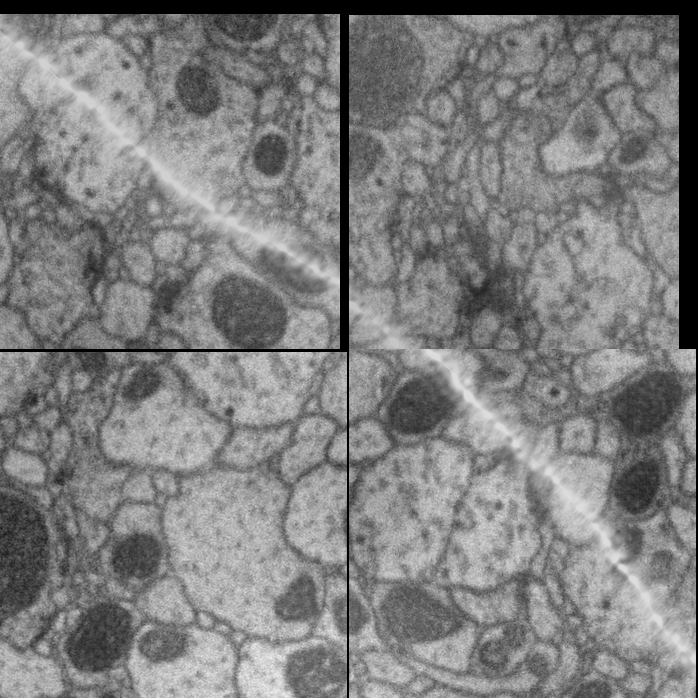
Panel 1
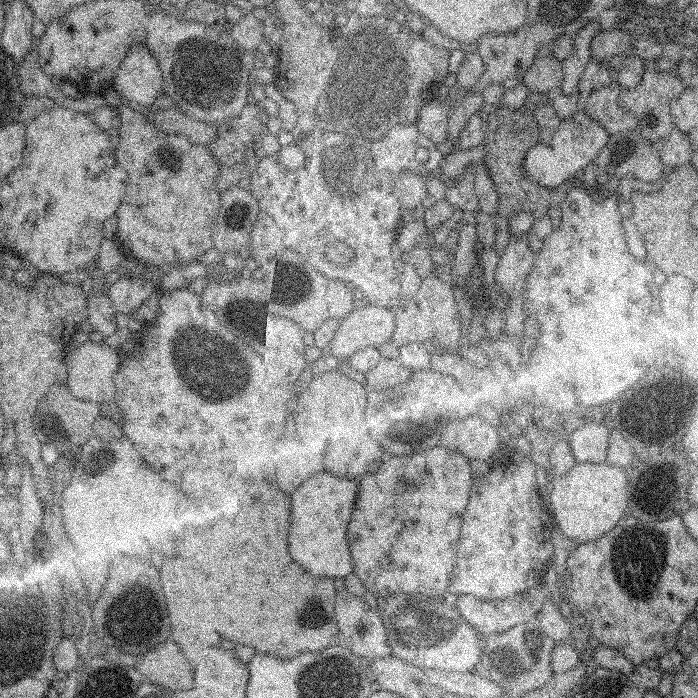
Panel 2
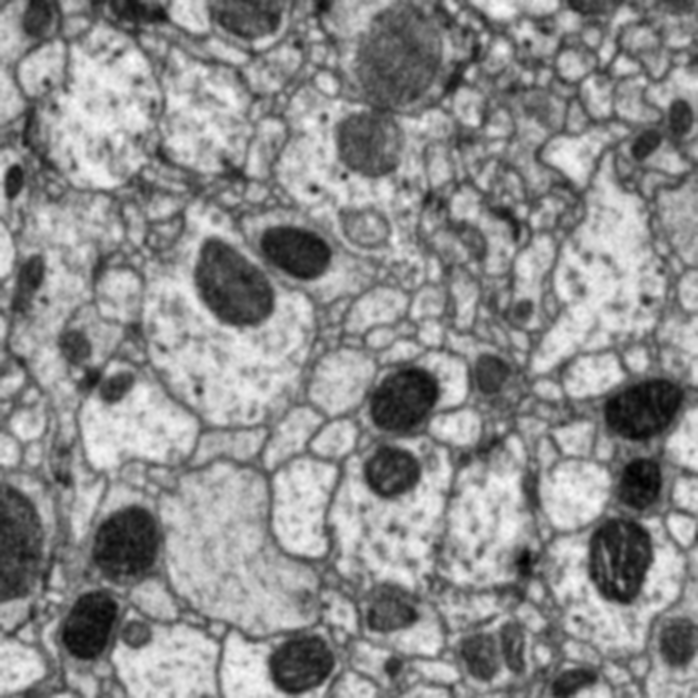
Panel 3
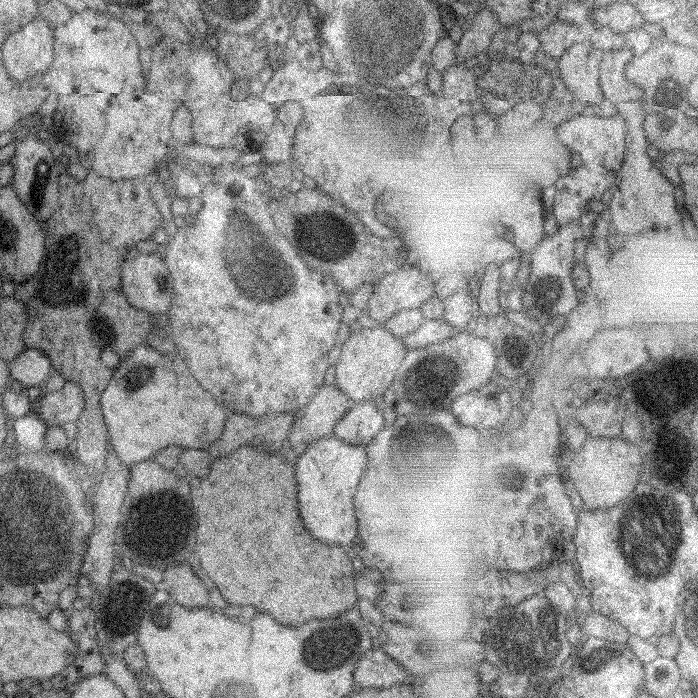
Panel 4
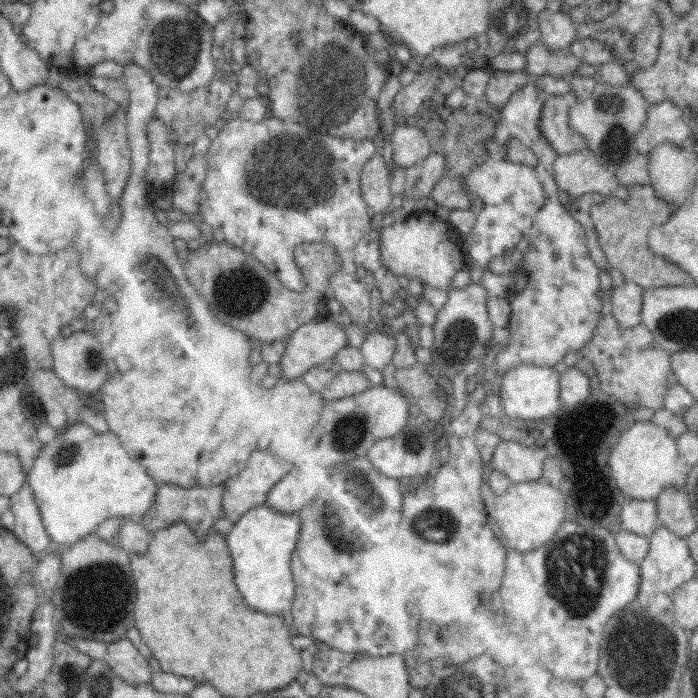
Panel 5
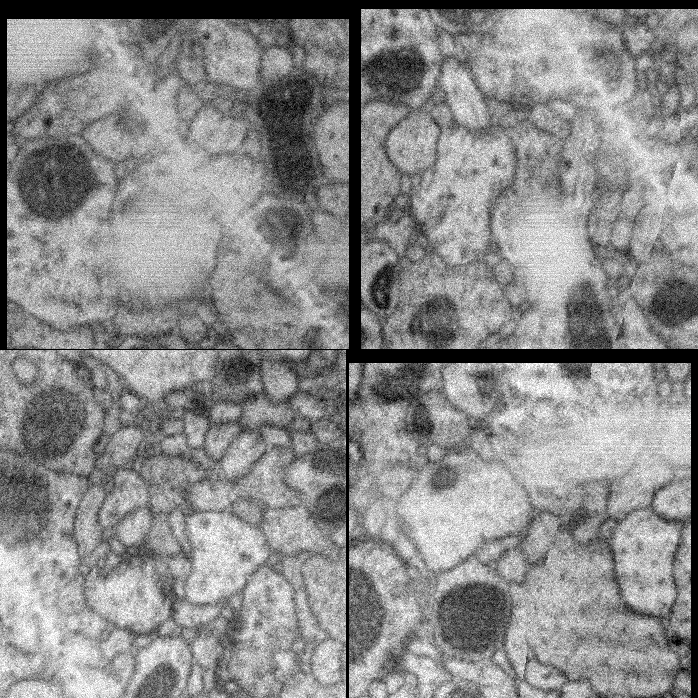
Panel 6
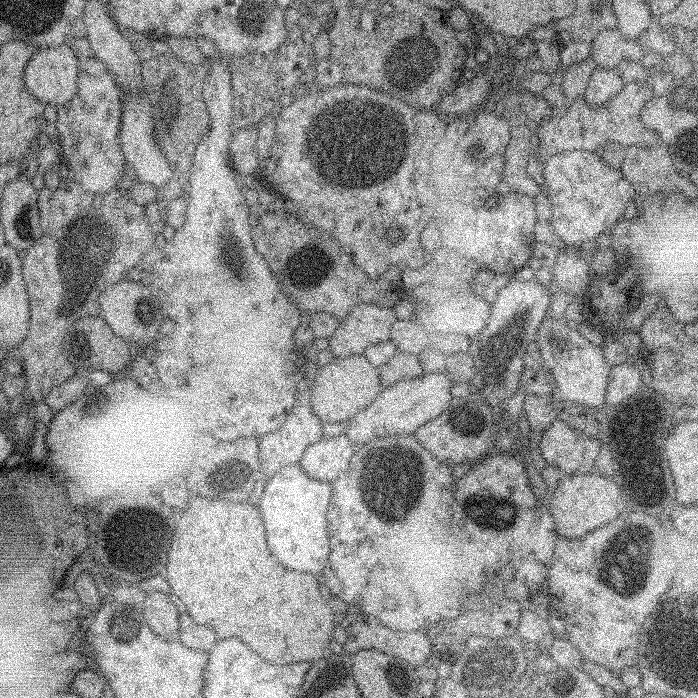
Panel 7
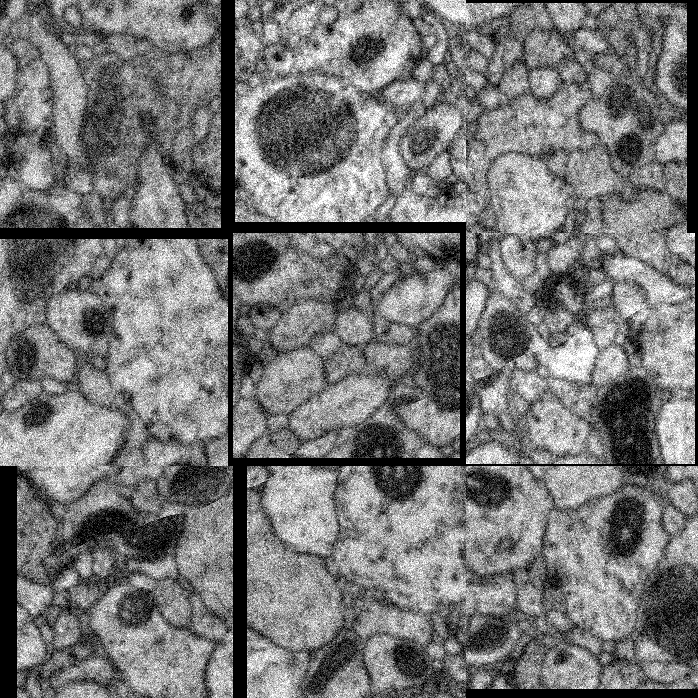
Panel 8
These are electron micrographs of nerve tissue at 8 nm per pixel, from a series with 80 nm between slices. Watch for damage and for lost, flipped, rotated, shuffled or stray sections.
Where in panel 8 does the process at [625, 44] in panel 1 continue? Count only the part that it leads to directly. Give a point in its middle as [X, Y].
[543, 48]

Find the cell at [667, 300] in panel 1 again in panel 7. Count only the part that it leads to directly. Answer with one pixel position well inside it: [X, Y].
[681, 299]

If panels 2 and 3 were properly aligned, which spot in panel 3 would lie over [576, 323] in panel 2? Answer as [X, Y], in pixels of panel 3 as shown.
[597, 310]

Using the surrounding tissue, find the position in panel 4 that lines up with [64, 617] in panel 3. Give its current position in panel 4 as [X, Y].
[99, 603]

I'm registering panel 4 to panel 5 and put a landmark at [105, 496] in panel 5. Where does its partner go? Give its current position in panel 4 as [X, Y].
[166, 422]

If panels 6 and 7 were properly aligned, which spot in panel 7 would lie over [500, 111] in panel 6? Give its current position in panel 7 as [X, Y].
[143, 40]

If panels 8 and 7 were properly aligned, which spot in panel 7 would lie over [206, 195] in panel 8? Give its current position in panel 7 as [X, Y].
[263, 199]

